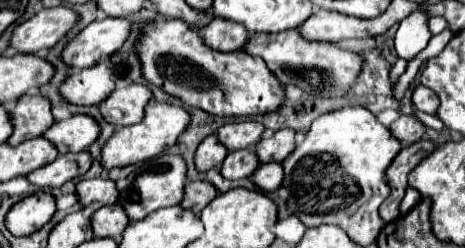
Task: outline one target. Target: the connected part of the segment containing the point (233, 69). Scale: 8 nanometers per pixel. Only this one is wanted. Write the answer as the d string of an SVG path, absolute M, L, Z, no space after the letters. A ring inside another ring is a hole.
M161 18L153 24L149 24L143 30L143 36L137 42L137 54L143 62L143 78L155 86L161 86L165 92L181 98L187 106L201 108L215 116L253 116L253 114L265 114L277 110L277 106L283 102L283 86L279 80L267 70L265 62L261 58L249 56L243 50L235 52L217 52L209 50L205 42L201 42L197 30L191 30L181 20L167 20Z

